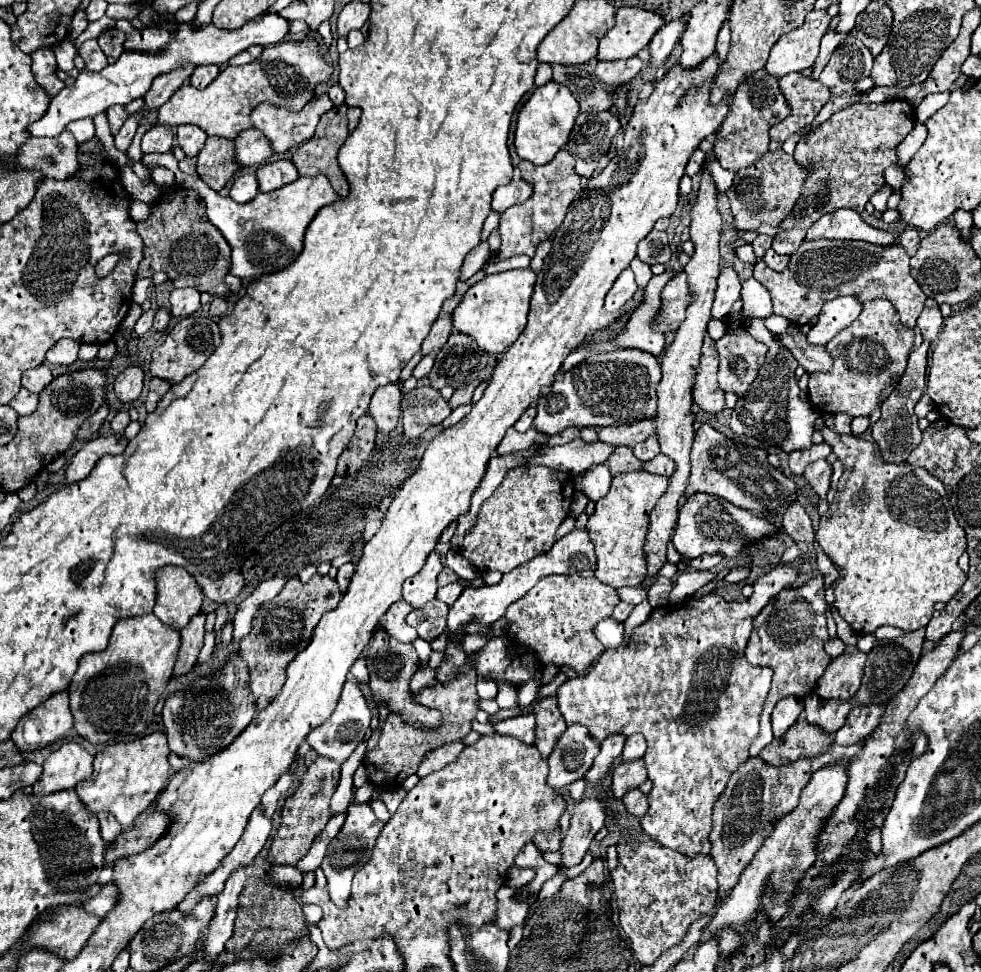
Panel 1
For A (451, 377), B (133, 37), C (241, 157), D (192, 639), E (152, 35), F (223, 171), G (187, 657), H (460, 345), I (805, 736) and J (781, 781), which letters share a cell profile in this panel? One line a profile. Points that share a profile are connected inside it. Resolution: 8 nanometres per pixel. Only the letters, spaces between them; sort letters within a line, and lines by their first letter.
A H
B E
C
D G
F
I
J

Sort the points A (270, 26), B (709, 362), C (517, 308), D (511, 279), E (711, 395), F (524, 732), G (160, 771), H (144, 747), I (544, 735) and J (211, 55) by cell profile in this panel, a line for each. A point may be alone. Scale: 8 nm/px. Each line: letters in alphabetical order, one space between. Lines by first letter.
A J
B E
C D
F
G H
I

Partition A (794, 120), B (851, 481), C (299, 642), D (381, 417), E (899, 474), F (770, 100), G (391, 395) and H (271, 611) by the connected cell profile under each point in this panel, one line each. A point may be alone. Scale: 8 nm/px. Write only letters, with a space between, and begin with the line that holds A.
A
B E
C H
D G
F

